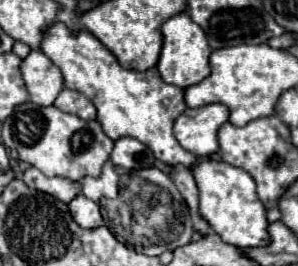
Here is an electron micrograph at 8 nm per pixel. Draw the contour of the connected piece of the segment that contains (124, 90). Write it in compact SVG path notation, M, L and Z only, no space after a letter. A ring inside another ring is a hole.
M54 24L46 30L40 50L60 68L66 88L78 90L94 102L98 110L98 122L112 140L118 140L120 136L136 138L168 166L182 164L192 168L198 162L198 156L188 154L188 150L184 150L172 134L172 122L176 120L176 114L182 114L188 108L184 106L184 92L166 84L158 70L150 68L146 72L138 72L122 68L116 56L94 34L88 30L72 34L64 24Z

